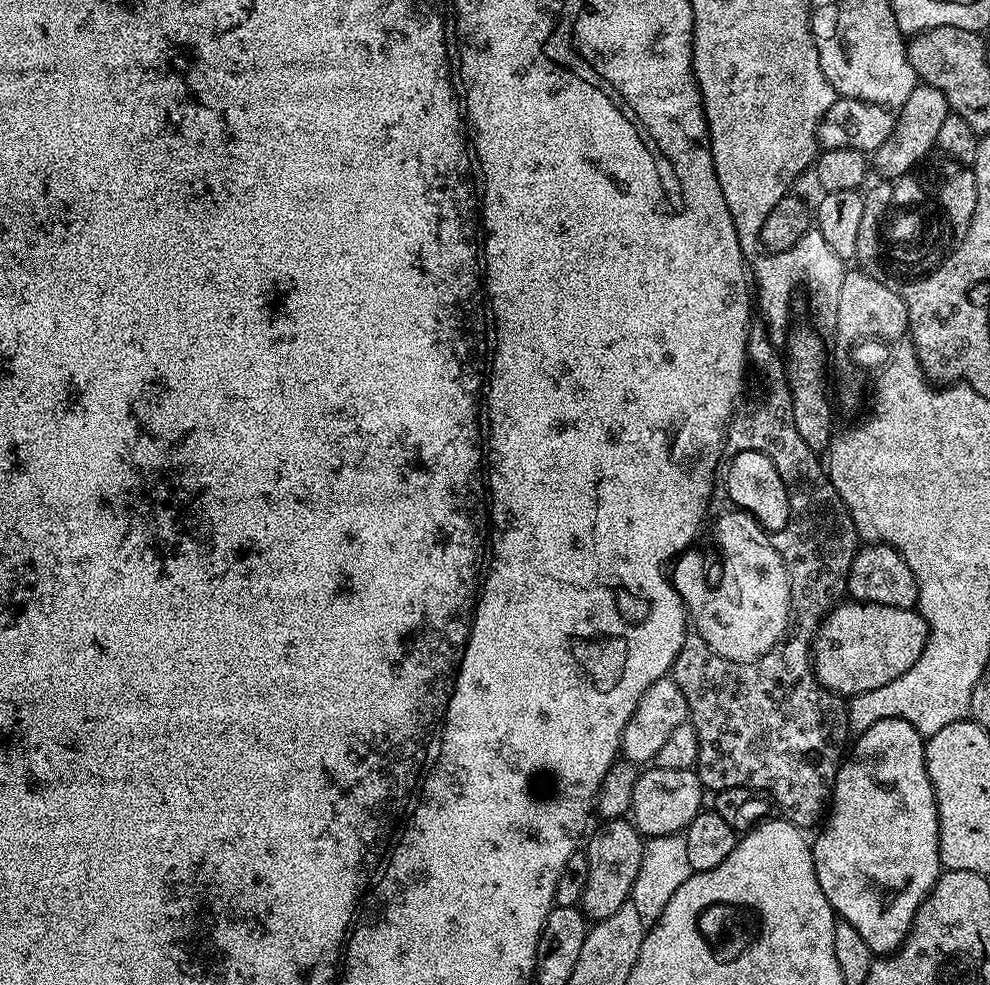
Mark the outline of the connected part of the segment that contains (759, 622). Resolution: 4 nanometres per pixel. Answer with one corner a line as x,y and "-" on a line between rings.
731,510
716,524
714,536
722,556
722,568
718,588
710,588
703,582
704,560
697,549
681,553
670,570
670,579
676,593
681,596
695,624
694,630
701,642
707,642
712,652
724,660
742,661
755,657
757,651
771,651
786,633
786,576
780,566
780,552
773,546
769,533
752,515
741,510

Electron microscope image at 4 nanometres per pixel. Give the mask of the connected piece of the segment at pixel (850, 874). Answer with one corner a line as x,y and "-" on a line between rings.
902,718
879,720
874,722
874,726
870,726
870,730
859,733
855,739
856,745
852,748
852,760
849,760
849,758
845,759
837,770
830,799
832,805
826,819
823,821
823,824
825,823
824,829
817,834
816,840
814,836
811,841
812,861
814,862
814,870
818,878
818,886
822,886
822,894
826,894
832,911
836,913
837,917
850,922
850,926
854,926
854,930
858,930
858,934
862,934
862,942
866,942
866,946
870,946
870,950
874,954
891,954
903,944
908,936
908,931
912,929
912,923
916,917
916,911
920,909
920,903
928,897
928,891
934,887
936,879
940,877
942,871
938,806
936,805
936,795
926,770
926,754
924,753
926,740
918,730
914,730
914,726
910,726
910,722
906,722

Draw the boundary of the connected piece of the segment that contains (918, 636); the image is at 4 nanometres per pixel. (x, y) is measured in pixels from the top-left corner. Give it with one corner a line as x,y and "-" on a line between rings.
860,600
840,602
812,642
811,668
820,687
851,698
866,690
878,690
878,686
906,674
918,662
927,641
928,623
916,608
864,604

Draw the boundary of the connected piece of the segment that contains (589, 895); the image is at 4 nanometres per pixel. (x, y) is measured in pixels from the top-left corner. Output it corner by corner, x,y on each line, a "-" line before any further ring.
631,819
606,820
599,826
601,828
596,833
593,831
586,840
586,845
588,844
588,848
586,847
588,874
586,876
586,890
582,890
582,898
578,905
580,911
592,922
610,918
610,914
614,914
614,910
618,910
618,906
629,903
634,878
638,878
638,866
642,866
642,854
644,853
644,840
636,831
636,825
632,823

